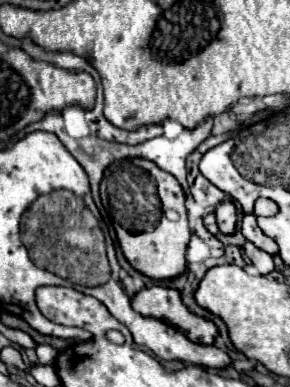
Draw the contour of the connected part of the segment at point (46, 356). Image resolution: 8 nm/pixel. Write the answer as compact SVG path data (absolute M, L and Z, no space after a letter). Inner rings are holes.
M38 344L36 346L36 354L38 354L38 360L42 364L54 364L54 360L58 356L58 352L52 346L48 346L48 344Z

